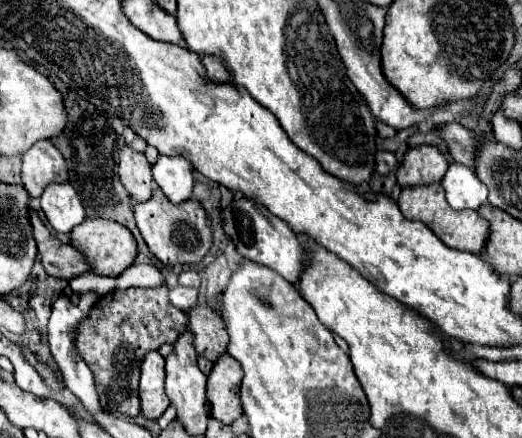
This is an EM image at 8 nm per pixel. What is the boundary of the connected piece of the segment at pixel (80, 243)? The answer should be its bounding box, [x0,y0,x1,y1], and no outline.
[71,217,137,277]

